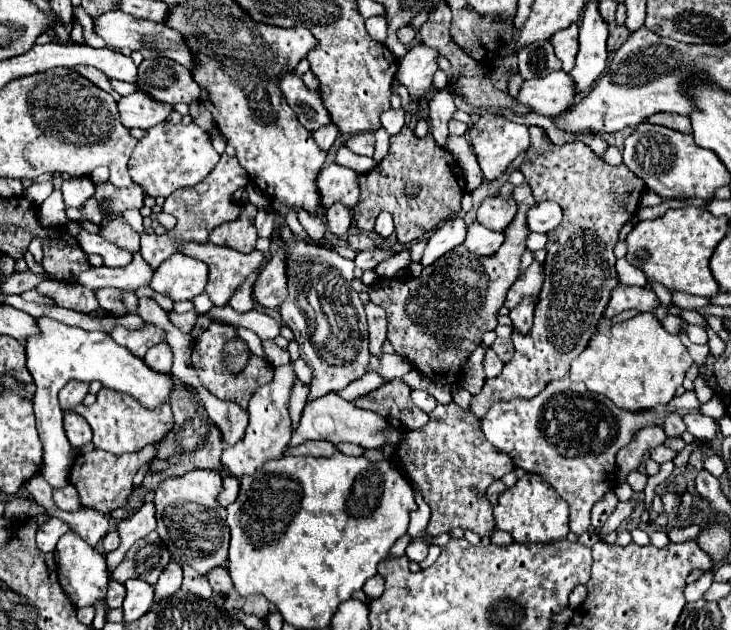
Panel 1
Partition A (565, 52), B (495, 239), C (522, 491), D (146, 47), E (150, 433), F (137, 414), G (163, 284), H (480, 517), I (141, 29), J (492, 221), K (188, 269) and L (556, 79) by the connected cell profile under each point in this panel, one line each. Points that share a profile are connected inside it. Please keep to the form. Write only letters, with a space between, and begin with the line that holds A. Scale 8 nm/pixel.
A
B
C
D I
E F
G K
H
J
L

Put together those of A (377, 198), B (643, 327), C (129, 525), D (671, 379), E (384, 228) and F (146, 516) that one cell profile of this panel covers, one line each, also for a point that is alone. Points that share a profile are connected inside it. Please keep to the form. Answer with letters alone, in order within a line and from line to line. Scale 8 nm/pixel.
A
B D
C F
E

